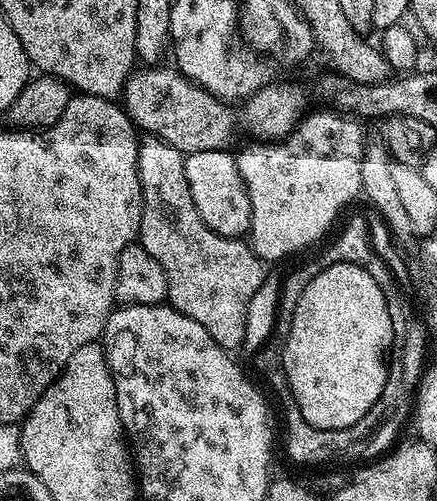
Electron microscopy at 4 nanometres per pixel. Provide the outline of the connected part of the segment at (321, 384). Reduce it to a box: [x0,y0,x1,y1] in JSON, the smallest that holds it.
[281,263,393,430]

